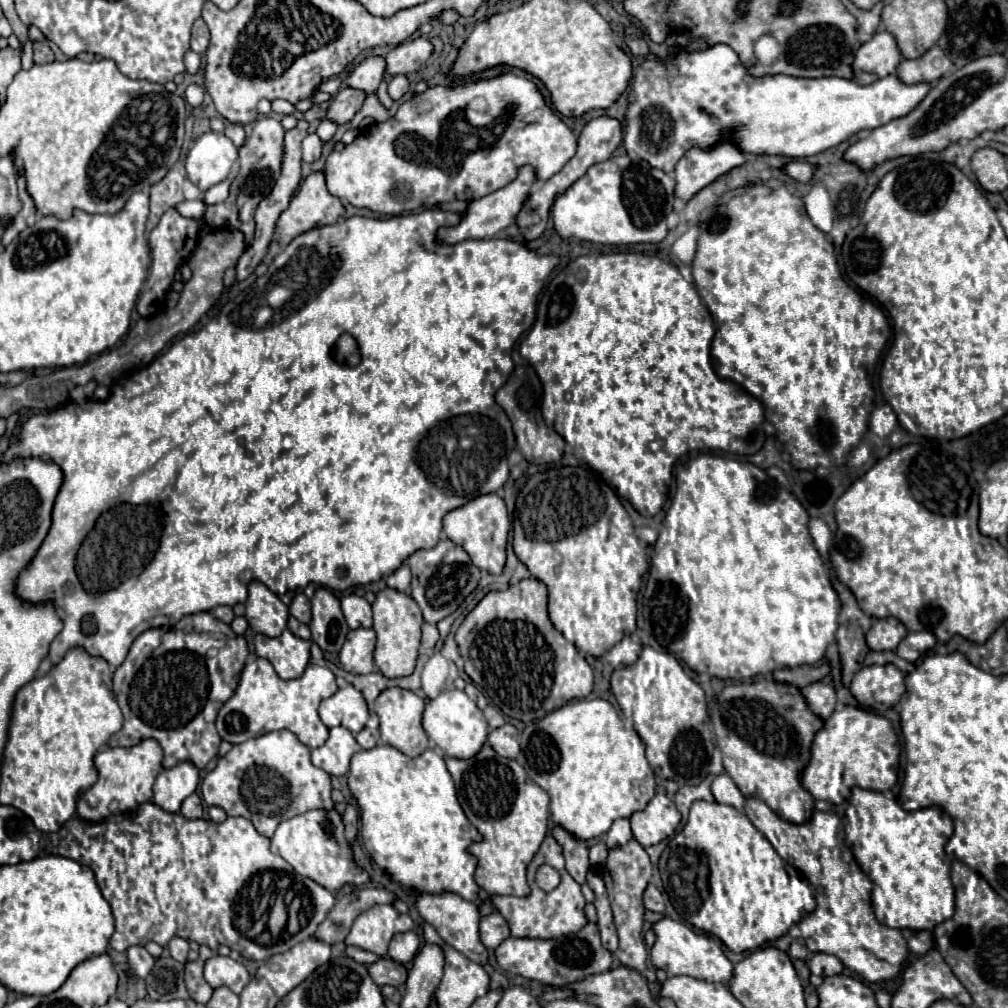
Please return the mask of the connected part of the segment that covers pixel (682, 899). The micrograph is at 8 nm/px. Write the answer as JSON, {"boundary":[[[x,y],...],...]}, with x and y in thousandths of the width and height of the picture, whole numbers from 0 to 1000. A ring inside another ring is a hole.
{"boundary":[[[688,796],[685,810],[675,827],[671,827],[653,855],[659,883],[665,889],[669,903],[687,919],[712,929],[722,942],[740,944],[758,938],[782,925],[786,917],[792,917],[810,901],[810,893],[802,873],[784,869],[778,855],[752,825],[746,815],[730,802],[712,796]]]}

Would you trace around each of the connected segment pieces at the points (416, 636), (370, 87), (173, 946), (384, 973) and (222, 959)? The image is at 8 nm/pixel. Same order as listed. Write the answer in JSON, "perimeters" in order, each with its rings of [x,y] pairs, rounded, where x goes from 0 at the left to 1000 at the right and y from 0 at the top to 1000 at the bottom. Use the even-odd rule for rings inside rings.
{"perimeters":[[[[381,583],[373,589],[373,595],[369,599],[371,605],[371,627],[373,627],[373,647],[371,647],[371,659],[373,663],[385,671],[385,673],[395,673],[395,671],[405,671],[411,665],[413,653],[415,653],[415,641],[417,641],[417,623],[419,623],[419,607],[415,599],[411,597],[409,591],[391,585],[391,583]]],[[[367,56],[363,60],[359,60],[351,71],[345,75],[345,85],[361,89],[363,93],[373,91],[375,83],[381,77],[381,69],[383,69],[383,62],[379,56]]],[[[171,931],[169,937],[167,937],[167,944],[173,952],[179,952],[179,954],[185,954],[185,948],[187,948],[187,935],[183,931]]],[[[375,950],[373,954],[369,956],[363,956],[369,972],[375,976],[375,978],[381,978],[381,976],[387,976],[387,978],[397,978],[401,976],[403,972],[403,958],[391,954],[389,950]]],[[[212,946],[202,954],[202,970],[210,980],[226,978],[230,980],[230,984],[238,986],[240,980],[246,976],[248,966],[240,954],[230,952],[228,948]]]]}

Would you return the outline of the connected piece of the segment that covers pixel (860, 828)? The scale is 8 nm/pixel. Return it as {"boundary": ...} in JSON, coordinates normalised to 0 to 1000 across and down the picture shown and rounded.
{"boundary":[[[845,782],[837,810],[839,837],[845,843],[855,865],[865,873],[865,897],[871,915],[883,921],[903,921],[903,923],[927,923],[929,917],[944,911],[946,907],[946,879],[942,875],[942,857],[937,849],[937,837],[946,825],[944,813],[931,802],[915,802],[909,806],[899,806],[893,802],[889,792],[876,786],[865,786],[855,782]]]}

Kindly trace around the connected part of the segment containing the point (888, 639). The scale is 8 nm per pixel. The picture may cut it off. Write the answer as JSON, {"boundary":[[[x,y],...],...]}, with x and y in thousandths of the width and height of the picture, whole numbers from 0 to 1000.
{"boundary":[[[883,611],[865,619],[865,623],[859,629],[859,637],[863,645],[887,645],[899,629],[901,625],[897,623],[897,619]]]}

